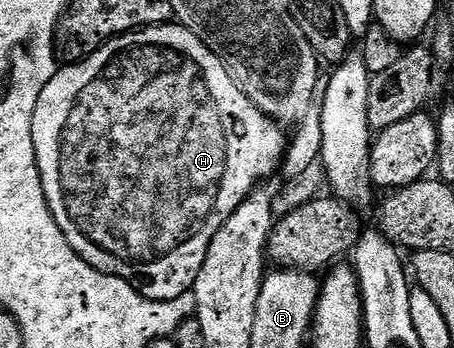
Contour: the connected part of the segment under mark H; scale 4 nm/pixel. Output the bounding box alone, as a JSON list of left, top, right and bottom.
[31,24,287,302]

